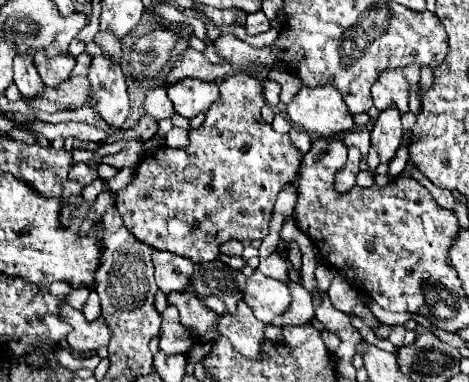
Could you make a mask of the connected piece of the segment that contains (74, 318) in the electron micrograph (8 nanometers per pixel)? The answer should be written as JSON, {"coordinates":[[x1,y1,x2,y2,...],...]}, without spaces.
{"coordinates":[[69,304,61,306,61,316,65,322,69,322,73,326,73,330,67,334,67,342,71,348,75,348,79,352,99,350,111,338,111,330,103,318,87,322,85,316,79,310,71,308]]}

